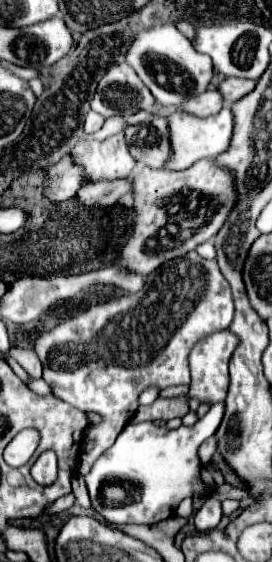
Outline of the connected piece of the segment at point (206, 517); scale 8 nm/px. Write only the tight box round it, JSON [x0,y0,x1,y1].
[194,498,222,532]

